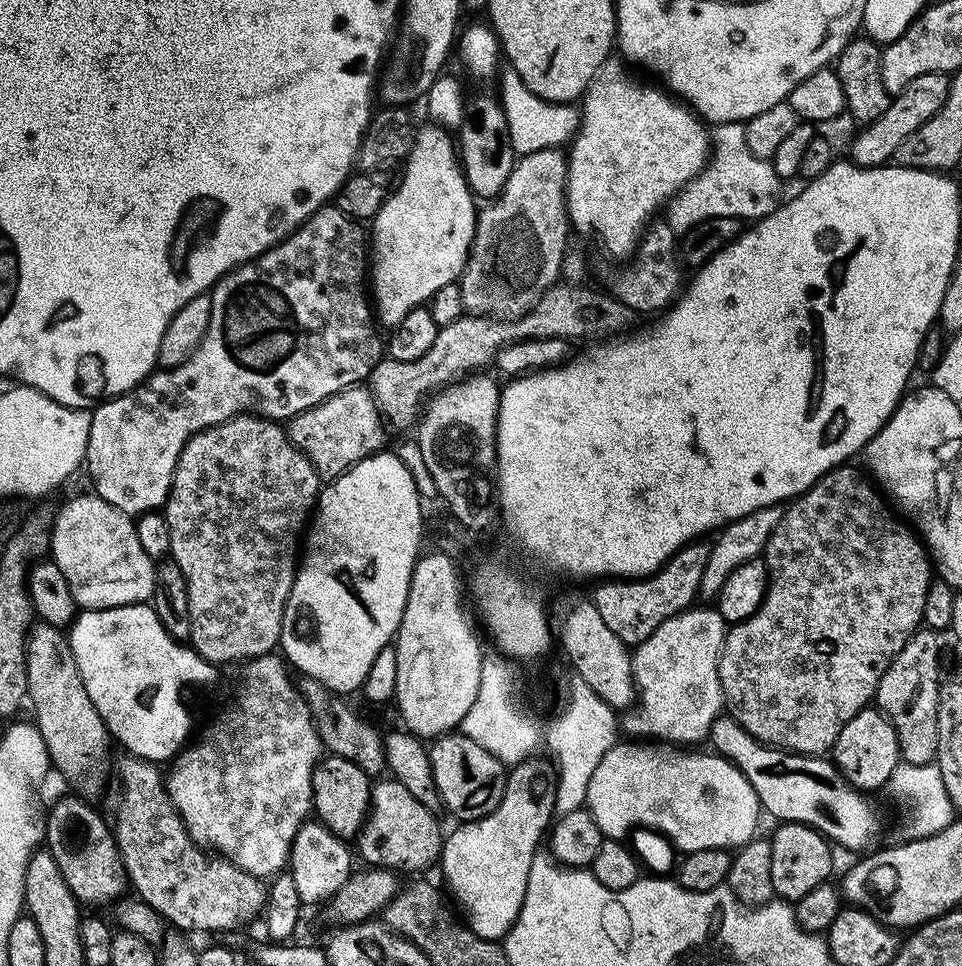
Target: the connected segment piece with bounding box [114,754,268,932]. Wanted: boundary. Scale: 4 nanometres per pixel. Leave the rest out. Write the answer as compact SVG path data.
M127 754L121 757L116 768L114 764L114 772L120 775L120 801L116 804L114 835L131 891L139 899L146 901L157 916L184 932L224 932L227 928L238 927L251 916L259 917L268 903L265 881L259 876L243 872L237 864L228 860L213 858L188 835L188 831L184 829L184 820L168 799L165 777L161 769L160 772L156 769L159 767L153 761L139 760L138 757Z

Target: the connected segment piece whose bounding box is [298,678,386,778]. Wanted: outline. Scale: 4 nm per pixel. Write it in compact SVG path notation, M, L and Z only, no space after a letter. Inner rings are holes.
M307 678L301 679L301 681L298 684L298 691L304 697L304 701L308 703L308 709L312 711L312 720L316 723L316 733L320 736L323 747L329 753L354 762L370 778L379 777L386 768L384 736L376 733L354 709L347 708L340 701L343 699L330 691L325 684L319 684L316 680Z

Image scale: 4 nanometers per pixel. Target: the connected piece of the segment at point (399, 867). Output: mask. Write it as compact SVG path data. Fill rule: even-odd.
M377 779L372 786L372 807L368 809L368 818L358 833L359 859L361 856L365 860L363 862L365 865L391 868L400 874L405 874L404 872L423 873L420 872L423 868L428 868L431 864L433 867L439 861L440 850L444 847L446 839L445 833L443 831L440 833L440 824L436 821L436 815L437 813L433 809L422 806L422 802L418 802L418 798L414 798L414 794L410 794L410 790L406 790L406 786L402 786L397 780Z

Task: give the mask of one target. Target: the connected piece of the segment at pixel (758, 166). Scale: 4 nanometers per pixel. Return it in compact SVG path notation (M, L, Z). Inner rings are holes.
M717 124L710 132L710 159L704 169L688 184L685 184L666 205L666 219L668 224L678 234L689 230L710 218L730 218L736 216L745 222L755 222L764 216L769 216L778 208L782 195L782 178L774 170L771 161L756 157L746 146L746 130L744 124Z

